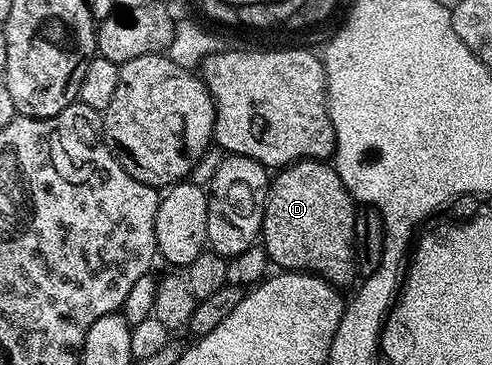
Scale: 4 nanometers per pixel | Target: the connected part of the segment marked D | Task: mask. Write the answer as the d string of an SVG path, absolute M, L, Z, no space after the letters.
M296 161L273 174L270 194L266 196L260 244L279 270L312 273L315 277L323 277L329 285L335 287L353 286L354 273L359 272L358 261L354 258L355 212L356 202L344 187L333 164L326 161Z

